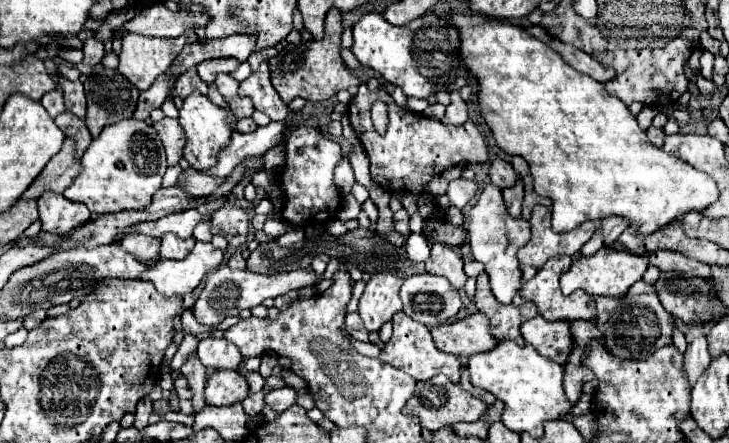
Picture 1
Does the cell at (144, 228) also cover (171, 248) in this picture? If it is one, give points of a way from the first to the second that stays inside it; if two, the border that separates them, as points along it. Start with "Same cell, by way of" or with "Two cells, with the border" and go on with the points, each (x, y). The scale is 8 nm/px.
Two cells, with the border (161, 238), (162, 235), (165, 235), (166, 233), (174, 233), (174, 235), (177, 235), (182, 239), (189, 239), (190, 237), (193, 237)

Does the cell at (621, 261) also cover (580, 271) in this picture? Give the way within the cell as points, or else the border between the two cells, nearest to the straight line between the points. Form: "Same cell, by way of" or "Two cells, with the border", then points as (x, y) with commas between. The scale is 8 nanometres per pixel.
Same cell, by way of (601, 269)

